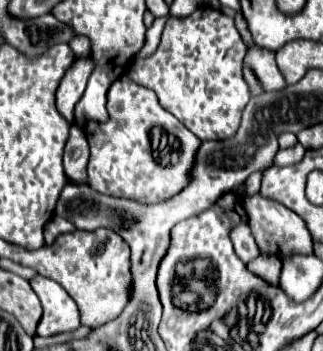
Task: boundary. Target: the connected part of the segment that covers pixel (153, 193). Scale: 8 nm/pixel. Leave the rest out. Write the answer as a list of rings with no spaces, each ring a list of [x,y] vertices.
[[[126,74],[120,76],[108,92],[108,114],[110,120],[104,124],[86,124],[86,136],[90,144],[88,186],[92,186],[92,190],[114,198],[128,198],[140,204],[158,204],[176,196],[190,184],[196,152],[202,142],[188,128],[184,128],[180,120],[176,120],[160,106],[152,90],[134,84],[132,80],[128,80]]]

